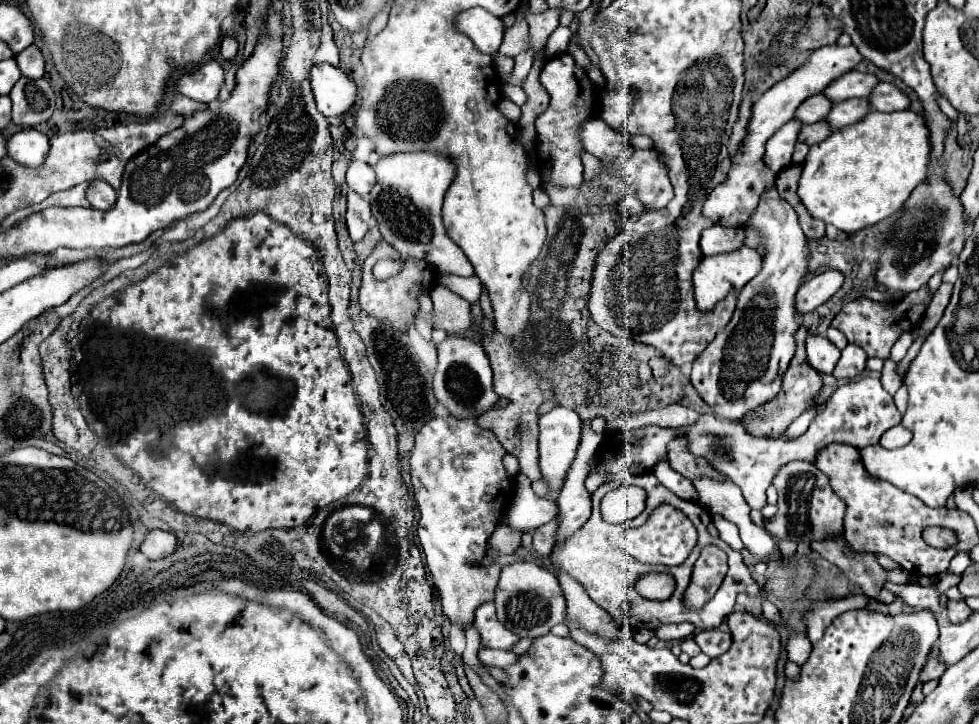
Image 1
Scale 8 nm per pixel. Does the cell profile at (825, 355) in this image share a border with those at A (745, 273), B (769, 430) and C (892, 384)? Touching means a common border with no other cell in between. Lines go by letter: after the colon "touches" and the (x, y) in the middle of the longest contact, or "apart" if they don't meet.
A: apart
B: touches (805, 357)
C: apart

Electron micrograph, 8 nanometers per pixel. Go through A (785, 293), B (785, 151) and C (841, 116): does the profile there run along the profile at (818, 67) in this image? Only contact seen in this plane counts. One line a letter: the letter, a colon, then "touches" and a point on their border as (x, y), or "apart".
A: touches (759, 204)
B: touches (765, 148)
C: apart

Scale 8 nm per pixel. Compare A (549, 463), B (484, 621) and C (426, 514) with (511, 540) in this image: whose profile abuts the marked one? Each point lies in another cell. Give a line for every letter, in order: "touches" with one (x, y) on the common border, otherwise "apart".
A: apart
B: apart
C: touches (491, 536)

